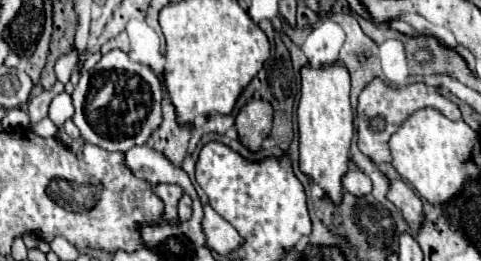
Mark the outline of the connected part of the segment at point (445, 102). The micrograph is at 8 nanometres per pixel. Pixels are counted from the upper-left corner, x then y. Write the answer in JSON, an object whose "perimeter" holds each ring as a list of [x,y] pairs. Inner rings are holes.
{"perimeter":[[[373,81],[371,85],[367,85],[367,89],[363,89],[363,93],[359,95],[359,107],[357,107],[357,137],[359,137],[359,149],[375,163],[389,163],[391,161],[391,153],[387,149],[387,141],[389,137],[395,133],[395,129],[399,129],[399,125],[415,111],[425,109],[425,107],[435,107],[439,109],[445,117],[457,121],[461,119],[461,111],[457,109],[457,105],[453,105],[449,99],[445,99],[439,93],[427,91],[425,83],[413,83],[407,85],[403,89],[395,89],[395,87],[387,87],[381,81]]]}

